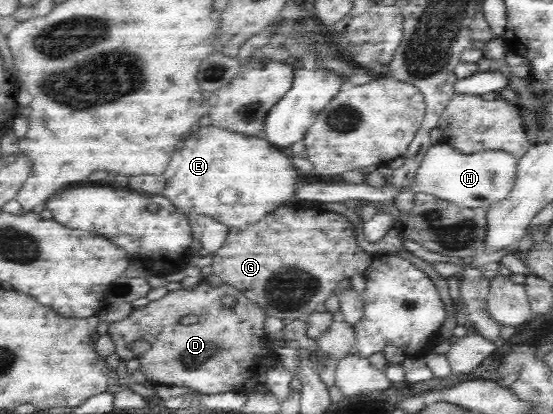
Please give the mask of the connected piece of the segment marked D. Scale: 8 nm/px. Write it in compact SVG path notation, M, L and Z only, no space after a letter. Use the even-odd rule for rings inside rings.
M203 281L197 288L189 288L189 290L181 288L169 291L165 296L158 300L149 301L146 306L140 309L134 308L125 318L110 323L108 334L115 346L115 354L124 361L136 356L131 348L133 342L145 340L150 344L149 350L137 355L140 370L149 382L195 389L203 394L243 391L246 396L247 393L255 391L255 387L269 391L265 385L265 378L270 365L266 362L269 359L276 358L276 342L271 340L264 332L264 322L267 317L268 315L262 308L245 298L239 290L225 284L213 288ZM225 296L231 296L237 302L231 308L227 308L223 304ZM189 314L198 316L196 324L179 323Z

